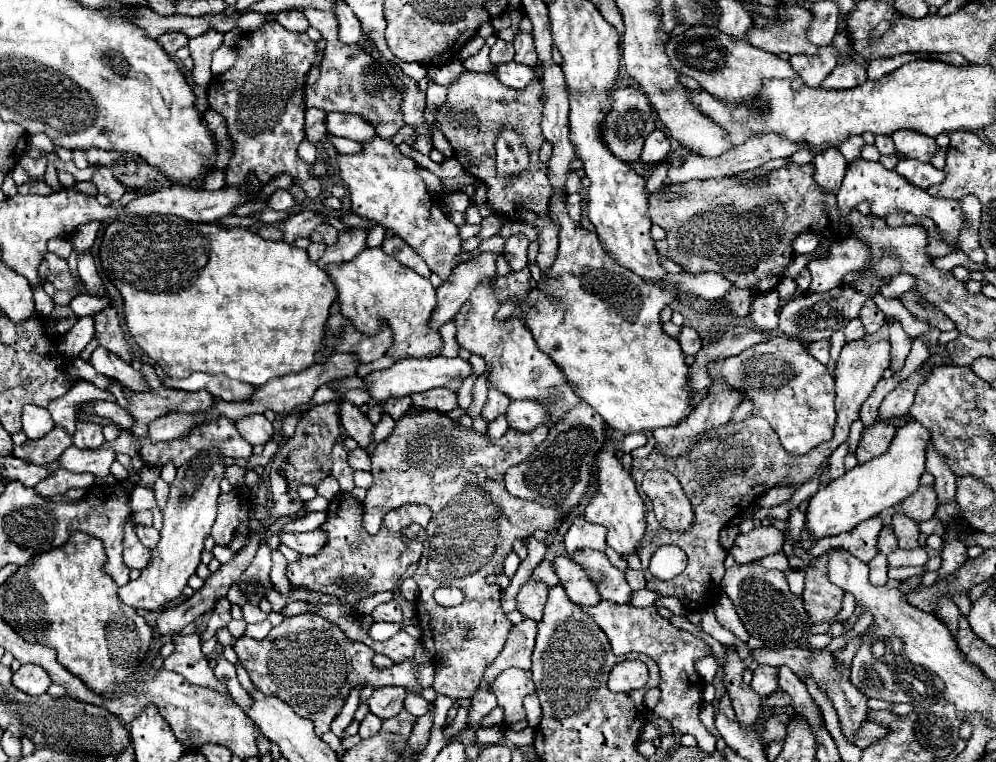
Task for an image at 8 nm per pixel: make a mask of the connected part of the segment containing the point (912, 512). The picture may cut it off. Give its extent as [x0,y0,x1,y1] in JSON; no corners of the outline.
[899,486,937,524]

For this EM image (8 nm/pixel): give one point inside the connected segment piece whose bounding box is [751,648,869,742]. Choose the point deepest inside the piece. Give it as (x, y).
(851, 705)

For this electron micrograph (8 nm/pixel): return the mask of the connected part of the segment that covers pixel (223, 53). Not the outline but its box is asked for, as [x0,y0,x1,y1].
[211,44,235,74]

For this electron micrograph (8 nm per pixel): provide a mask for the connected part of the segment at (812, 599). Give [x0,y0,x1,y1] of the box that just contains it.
[803,552,843,622]

